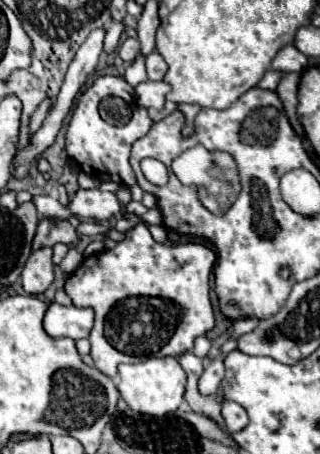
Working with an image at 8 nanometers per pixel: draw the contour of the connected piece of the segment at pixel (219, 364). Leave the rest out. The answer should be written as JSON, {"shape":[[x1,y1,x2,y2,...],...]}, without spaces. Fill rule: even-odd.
{"shape":[[213,359,207,363,201,379,199,379,199,393,201,395,213,395,219,391,219,385,223,381,225,375,225,367,223,367,223,359]]}

